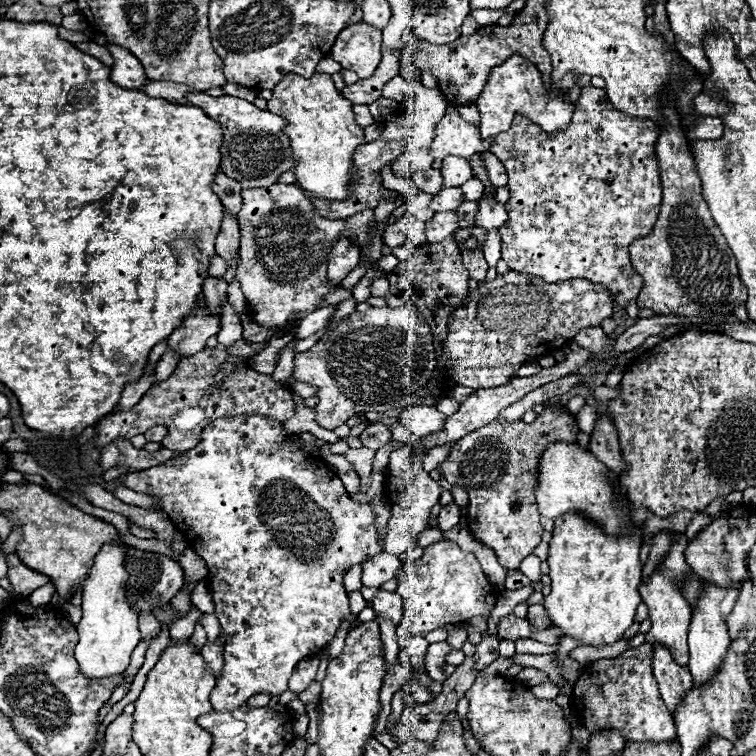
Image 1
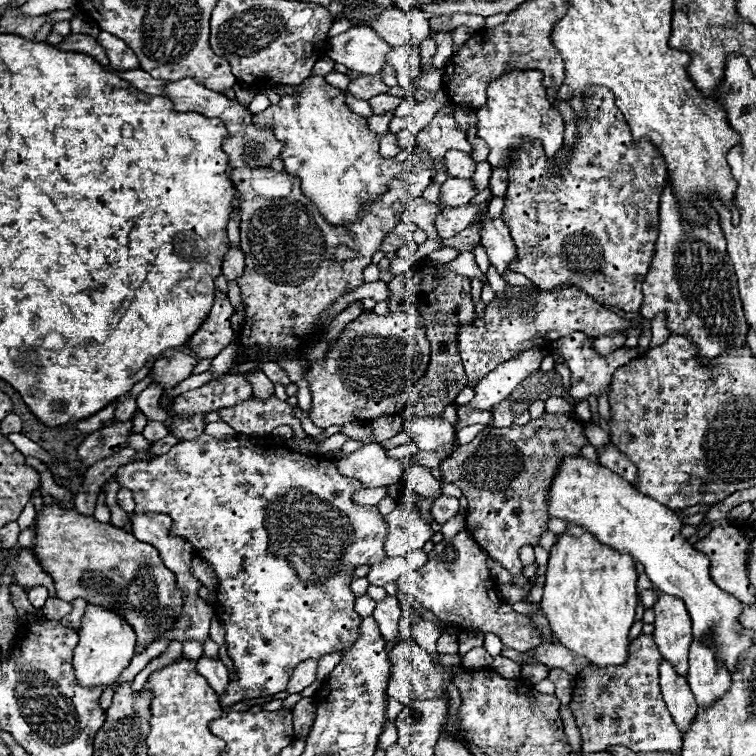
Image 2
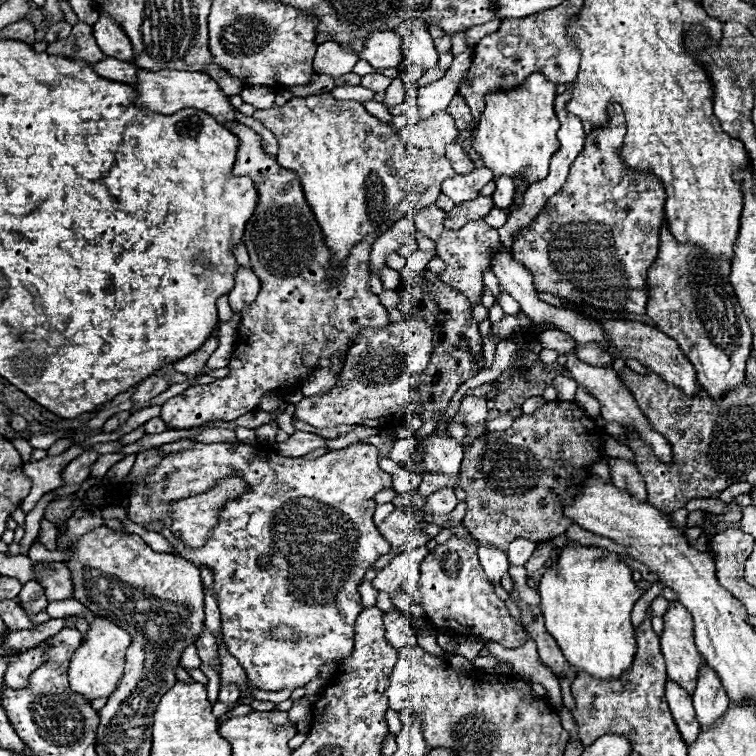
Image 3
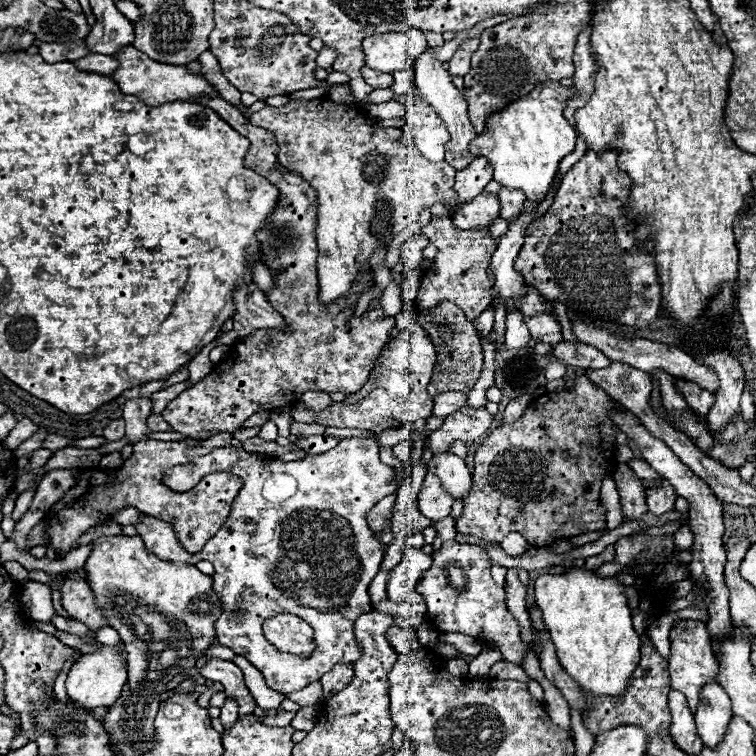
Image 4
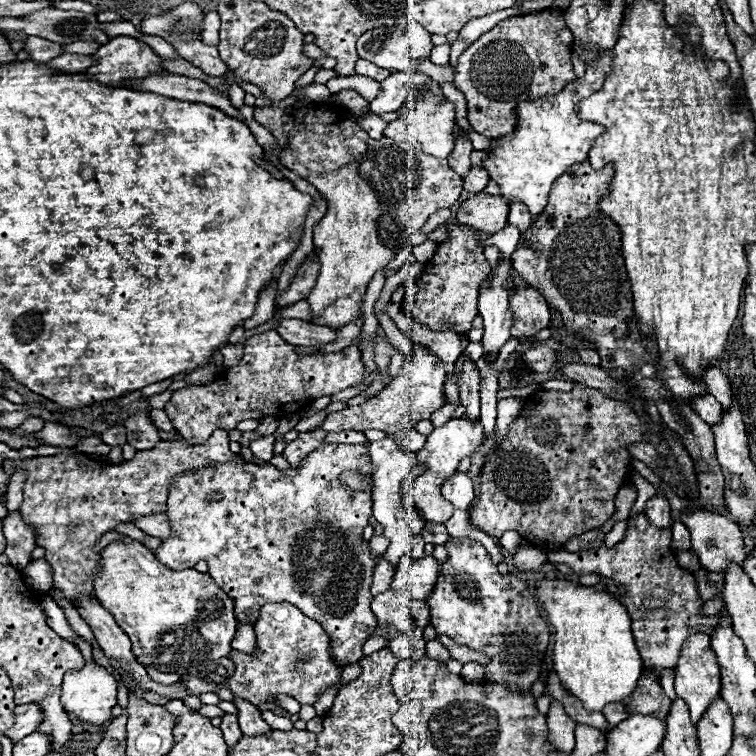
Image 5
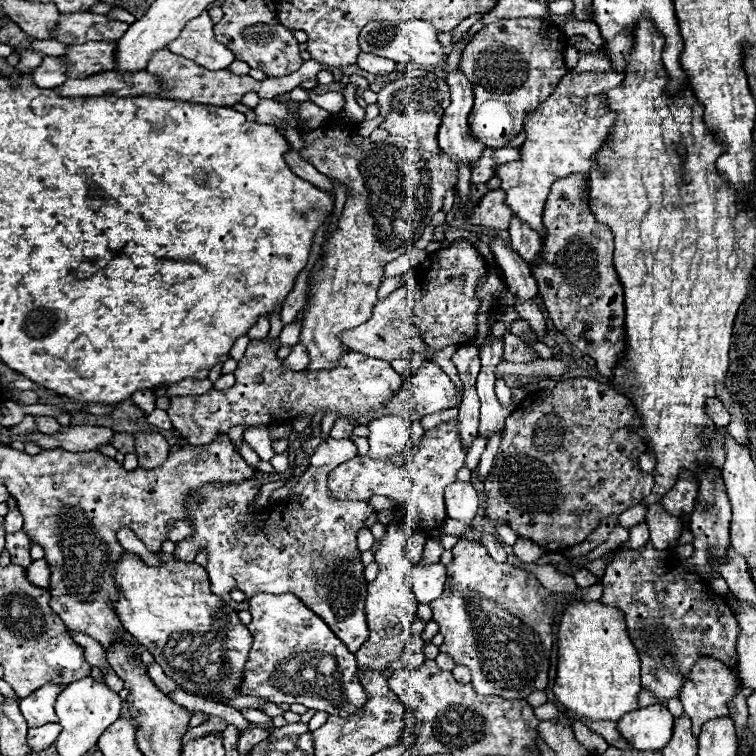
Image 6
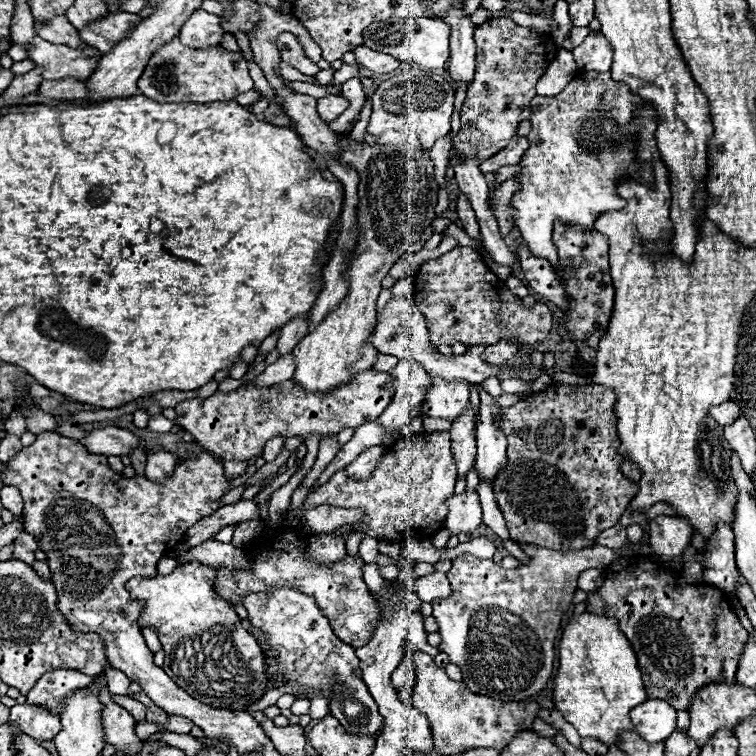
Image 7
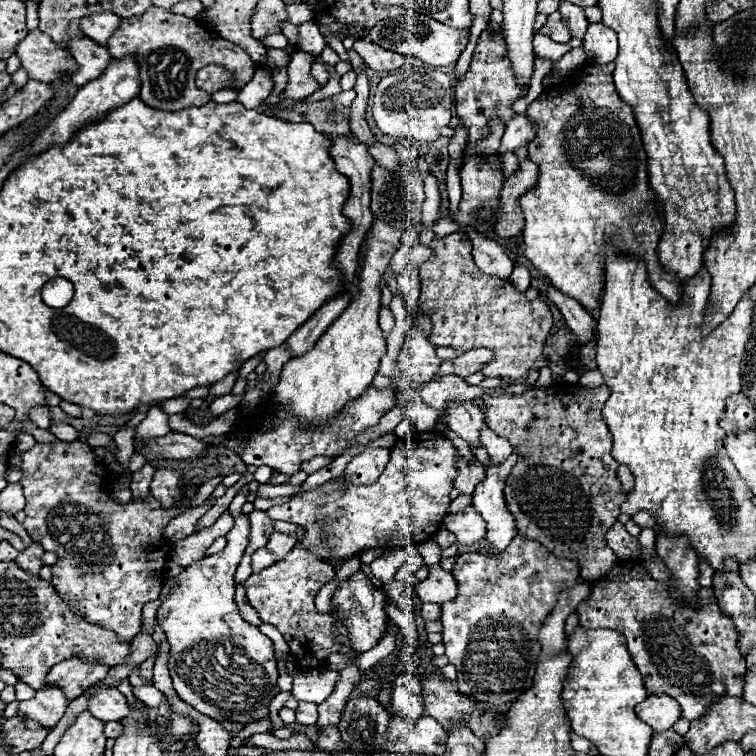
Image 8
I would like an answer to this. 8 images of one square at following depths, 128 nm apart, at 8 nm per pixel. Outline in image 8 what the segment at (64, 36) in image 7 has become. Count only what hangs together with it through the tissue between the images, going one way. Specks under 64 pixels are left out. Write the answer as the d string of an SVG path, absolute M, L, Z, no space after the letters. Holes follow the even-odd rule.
M72 38L70 50L80 68L78 70L80 74L72 74L70 78L76 86L84 86L86 82L102 76L102 72L114 60L106 48L102 48L100 44L94 44L94 40L90 38Z

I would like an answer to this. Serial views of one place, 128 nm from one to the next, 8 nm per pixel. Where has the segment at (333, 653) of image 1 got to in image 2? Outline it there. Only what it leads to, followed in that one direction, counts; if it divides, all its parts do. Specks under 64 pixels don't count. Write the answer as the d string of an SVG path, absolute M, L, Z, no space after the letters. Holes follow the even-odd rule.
M336 652L336 654L326 654L326 656L322 656L320 660L318 660L318 670L316 670L316 680L324 680L332 670L334 670L334 666L338 664L338 660L342 658L342 652Z

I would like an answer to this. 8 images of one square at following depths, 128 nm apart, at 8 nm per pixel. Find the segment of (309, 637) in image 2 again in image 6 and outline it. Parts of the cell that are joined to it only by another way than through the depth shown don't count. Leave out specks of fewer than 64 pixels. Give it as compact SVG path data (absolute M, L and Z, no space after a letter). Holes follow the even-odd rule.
M326 438L310 458L310 466L300 476L300 482L294 486L292 494L300 494L300 504L274 502L266 506L258 514L250 514L248 506L260 492L260 488L252 480L244 480L240 484L224 486L224 488L206 488L198 494L198 502L192 504L190 522L196 528L196 534L190 540L182 540L176 544L174 558L182 562L192 562L198 554L200 546L208 550L208 576L212 584L212 592L220 596L234 610L248 610L248 600L260 592L266 594L294 594L298 596L312 612L316 612L326 624L330 624L332 632L346 644L350 652L358 652L358 648L368 640L368 622L364 612L366 602L366 578L362 566L362 552L356 548L356 534L364 528L366 518L372 514L368 502L354 500L336 500L330 498L326 478L334 466L352 460L358 456L356 444L352 440L332 440ZM232 590L240 590L244 594L242 602L230 598Z

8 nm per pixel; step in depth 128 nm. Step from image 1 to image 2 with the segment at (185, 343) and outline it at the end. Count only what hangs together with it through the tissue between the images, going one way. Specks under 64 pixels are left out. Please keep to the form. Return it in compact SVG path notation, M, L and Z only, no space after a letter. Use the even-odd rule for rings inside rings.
M180 346L176 350L168 350L162 358L154 362L152 368L152 382L160 384L162 390L168 390L190 376L192 368L196 366L196 358L190 354L188 346Z

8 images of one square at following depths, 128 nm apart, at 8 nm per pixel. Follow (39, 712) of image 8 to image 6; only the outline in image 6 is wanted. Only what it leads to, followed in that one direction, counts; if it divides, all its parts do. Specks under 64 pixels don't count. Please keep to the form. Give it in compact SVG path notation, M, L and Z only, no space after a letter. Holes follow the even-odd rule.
M42 724L42 726L28 728L28 746L34 752L40 752L40 750L48 748L50 744L54 744L60 730L62 730L60 724Z

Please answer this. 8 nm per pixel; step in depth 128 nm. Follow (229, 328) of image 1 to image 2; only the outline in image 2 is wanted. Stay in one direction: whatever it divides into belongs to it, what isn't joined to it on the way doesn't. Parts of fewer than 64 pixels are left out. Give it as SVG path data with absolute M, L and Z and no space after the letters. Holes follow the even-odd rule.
M208 370L208 372L198 374L198 378L188 376L186 380L182 380L182 382L180 382L176 388L172 388L172 390L168 392L168 398L174 398L174 396L180 396L180 394L184 394L184 392L188 392L188 390L200 388L200 386L204 386L206 382L210 382L210 370ZM264 372L250 374L248 380L252 384L252 390L254 390L254 398L256 400L266 400L266 398L270 398L274 394L274 384L268 380L268 376Z

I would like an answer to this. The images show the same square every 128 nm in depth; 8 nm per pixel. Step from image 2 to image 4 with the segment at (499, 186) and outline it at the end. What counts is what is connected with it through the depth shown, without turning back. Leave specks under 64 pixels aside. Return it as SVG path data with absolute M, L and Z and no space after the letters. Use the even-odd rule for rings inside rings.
M502 188L500 194L498 194L498 198L500 198L500 204L502 204L500 216L502 216L504 220L512 222L512 220L516 220L516 218L522 214L524 200L526 200L526 196L522 196L522 192L510 190L510 188Z

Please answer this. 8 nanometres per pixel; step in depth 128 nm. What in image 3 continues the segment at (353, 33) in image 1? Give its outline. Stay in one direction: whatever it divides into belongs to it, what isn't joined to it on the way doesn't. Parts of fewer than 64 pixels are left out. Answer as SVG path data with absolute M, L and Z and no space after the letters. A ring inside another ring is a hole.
M392 30L374 32L364 42L358 58L366 60L376 70L398 68L402 62L402 38Z

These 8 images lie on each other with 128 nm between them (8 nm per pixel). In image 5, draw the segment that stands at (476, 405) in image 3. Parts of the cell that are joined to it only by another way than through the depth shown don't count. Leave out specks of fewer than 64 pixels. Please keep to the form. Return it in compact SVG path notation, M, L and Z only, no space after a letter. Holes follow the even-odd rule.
M452 418L444 426L434 428L434 432L426 438L424 448L416 452L418 464L424 464L424 474L412 480L412 494L414 494L418 512L426 518L426 522L444 524L452 516L454 506L442 498L440 486L446 478L450 478L458 470L460 460L466 456L472 456L480 444L482 444L482 424L480 422L470 424L466 418Z

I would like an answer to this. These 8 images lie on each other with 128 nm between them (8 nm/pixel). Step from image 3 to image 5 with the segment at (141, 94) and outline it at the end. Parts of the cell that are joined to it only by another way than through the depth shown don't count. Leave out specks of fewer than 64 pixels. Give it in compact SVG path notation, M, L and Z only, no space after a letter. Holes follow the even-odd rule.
M116 36L102 44L94 54L94 64L84 72L86 78L94 78L102 84L118 84L124 78L140 80L148 72L162 72L160 56L156 52L130 36Z

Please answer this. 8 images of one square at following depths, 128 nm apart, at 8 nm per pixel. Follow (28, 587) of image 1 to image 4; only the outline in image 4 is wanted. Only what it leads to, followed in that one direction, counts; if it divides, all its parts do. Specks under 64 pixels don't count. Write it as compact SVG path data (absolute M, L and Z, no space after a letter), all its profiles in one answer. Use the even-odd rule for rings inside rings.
M64 576L64 586L60 592L64 610L76 620L84 622L92 632L98 632L100 628L108 626L104 612L94 604L94 594L86 580L78 580L76 576L74 578Z

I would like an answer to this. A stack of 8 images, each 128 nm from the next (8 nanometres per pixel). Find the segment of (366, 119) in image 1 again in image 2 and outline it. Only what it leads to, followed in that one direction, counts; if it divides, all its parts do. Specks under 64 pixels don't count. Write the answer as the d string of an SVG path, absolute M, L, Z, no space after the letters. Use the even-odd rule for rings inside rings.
M346 93L345 102L354 112L358 112L360 116L364 116L364 118L370 118L372 116L372 108L370 108L370 102L368 100L358 100L358 98L352 98L351 94Z

